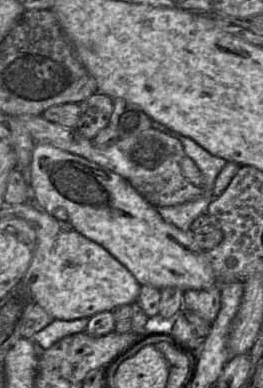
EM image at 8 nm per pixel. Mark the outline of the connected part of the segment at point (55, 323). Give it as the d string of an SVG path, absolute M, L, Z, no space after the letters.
M90 317L75 320L54 319L49 325L37 332L31 339L33 347L38 355L50 348L62 338L80 332L86 332Z

